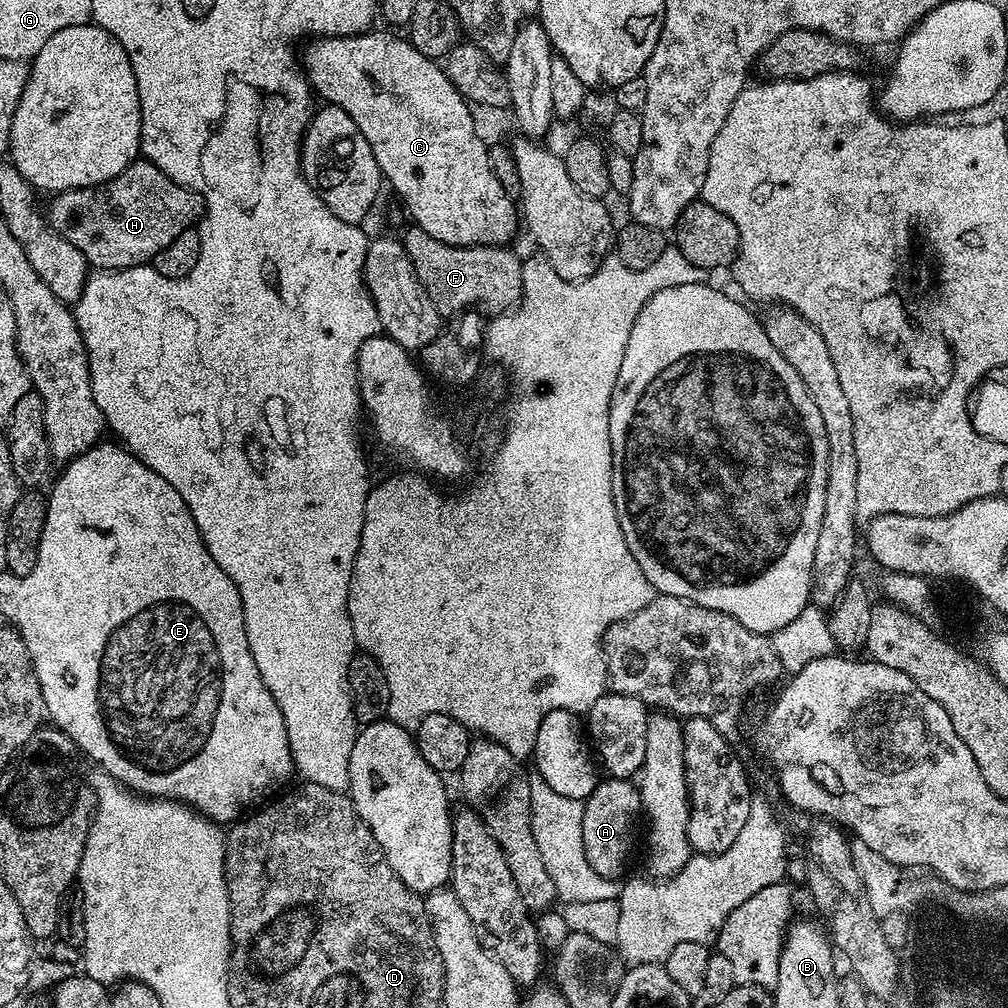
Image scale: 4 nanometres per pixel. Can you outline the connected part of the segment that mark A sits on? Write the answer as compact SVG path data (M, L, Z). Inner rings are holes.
M604 778L584 800L582 810L582 847L586 861L603 878L623 877L624 867L632 856L632 843L636 840L636 819L642 816L638 787L631 779Z

